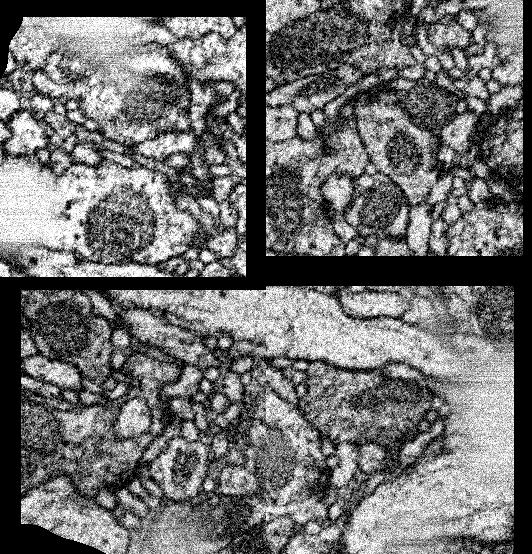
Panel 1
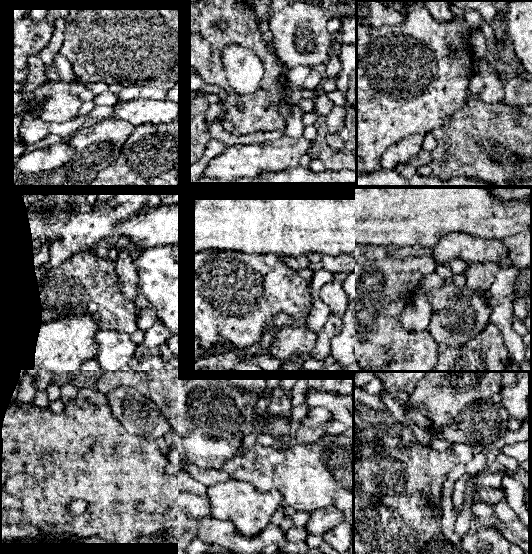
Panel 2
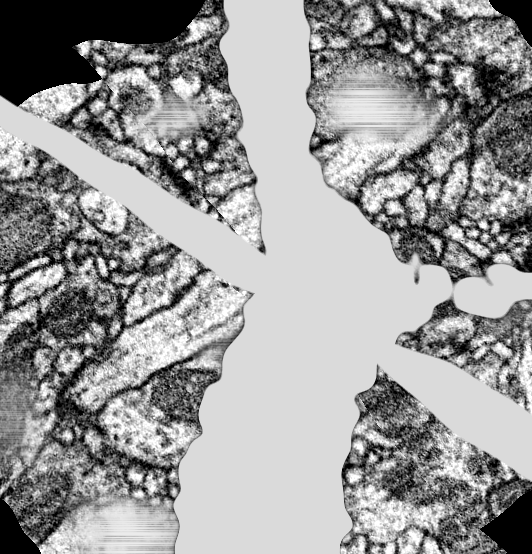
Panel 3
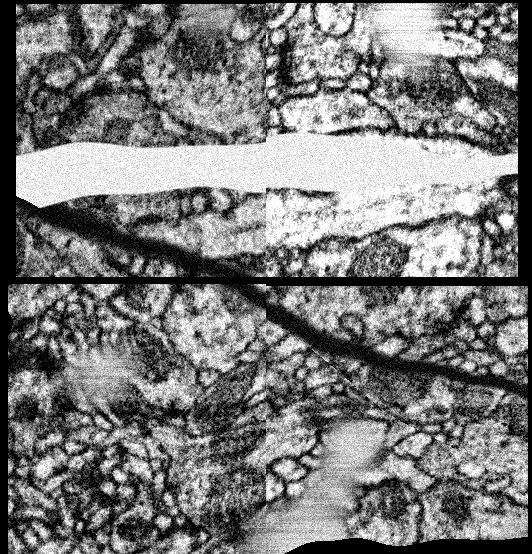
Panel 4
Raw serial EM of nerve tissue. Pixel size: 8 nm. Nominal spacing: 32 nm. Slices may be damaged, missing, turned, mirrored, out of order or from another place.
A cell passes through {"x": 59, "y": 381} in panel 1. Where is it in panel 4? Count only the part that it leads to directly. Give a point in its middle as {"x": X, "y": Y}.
{"x": 459, "y": 44}

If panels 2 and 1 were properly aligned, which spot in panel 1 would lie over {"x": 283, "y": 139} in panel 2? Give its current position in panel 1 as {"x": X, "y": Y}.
{"x": 187, "y": 360}

